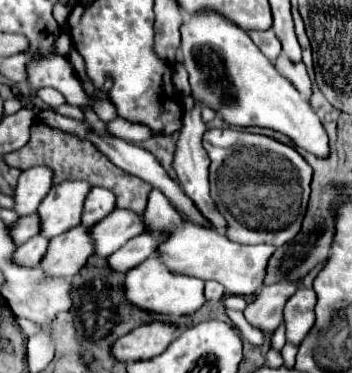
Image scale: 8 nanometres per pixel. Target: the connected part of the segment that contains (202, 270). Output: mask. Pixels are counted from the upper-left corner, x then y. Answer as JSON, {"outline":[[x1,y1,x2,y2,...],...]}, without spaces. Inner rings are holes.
{"outline":[[161,192,149,194,147,208,141,218,145,222,145,232,159,232,167,236,163,242,159,242,157,256,169,258,173,262,171,264,173,274,193,276,201,280,217,280,219,284,225,286,227,294,239,294,239,296,255,294,257,288,261,286,261,278,265,276,267,260,275,252,275,248,269,244,241,246,229,242,227,236,215,228,209,230,207,226,187,222,177,210,173,210,173,206,169,206,169,200]]}

